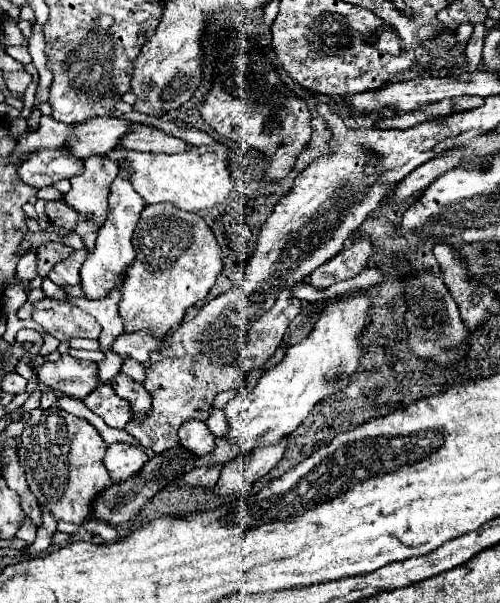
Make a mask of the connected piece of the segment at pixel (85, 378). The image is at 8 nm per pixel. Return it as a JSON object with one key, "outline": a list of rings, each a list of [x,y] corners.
{"outline":[[[69,353],[61,355],[57,363],[45,363],[37,375],[45,385],[53,387],[57,395],[69,395],[77,399],[83,399],[101,383],[97,363],[75,359]]]}

